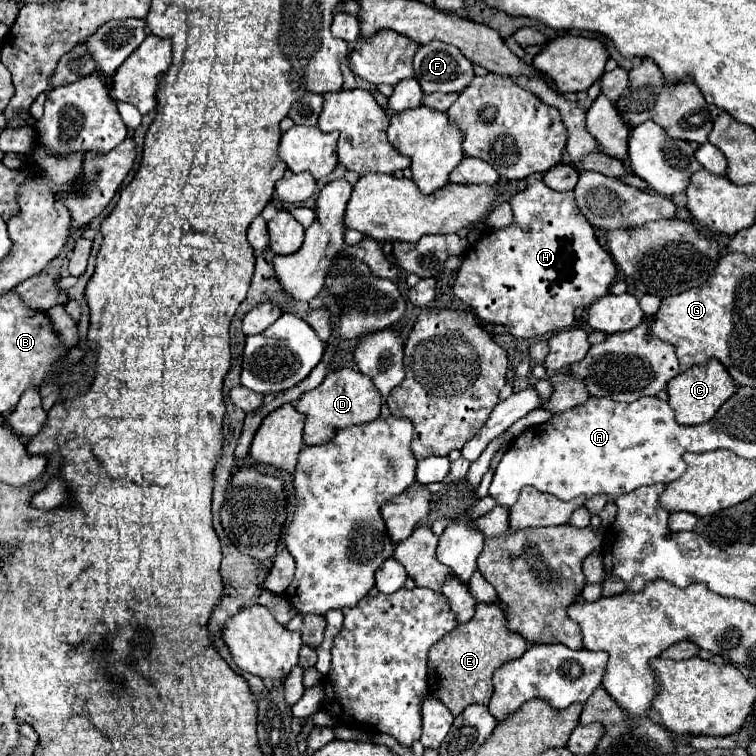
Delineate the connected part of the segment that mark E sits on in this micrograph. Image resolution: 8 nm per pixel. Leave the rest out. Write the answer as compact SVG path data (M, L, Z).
M477 604L475 616L445 634L429 650L429 694L459 716L469 704L487 704L493 696L493 672L507 660L521 658L527 642L505 630L505 614L499 604Z

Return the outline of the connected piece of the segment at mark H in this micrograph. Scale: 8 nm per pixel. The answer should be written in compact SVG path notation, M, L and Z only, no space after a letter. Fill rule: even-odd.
M533 180L509 202L513 208L513 222L505 228L489 230L477 244L471 244L457 272L453 292L483 324L503 324L515 338L523 340L547 338L551 332L565 330L573 324L575 308L587 308L609 292L617 266L609 252L597 242L593 226L589 226L585 216L581 216L573 192L555 192L545 186L543 180Z

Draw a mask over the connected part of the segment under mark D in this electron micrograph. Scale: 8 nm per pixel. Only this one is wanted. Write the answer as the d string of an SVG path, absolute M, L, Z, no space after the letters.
M341 368L333 370L325 376L325 380L311 392L305 392L297 402L295 408L305 414L305 428L303 428L303 444L313 446L313 444L325 444L329 442L335 432L359 426L365 422L371 422L379 416L383 404L381 392L375 388L369 376L355 372L351 368Z

